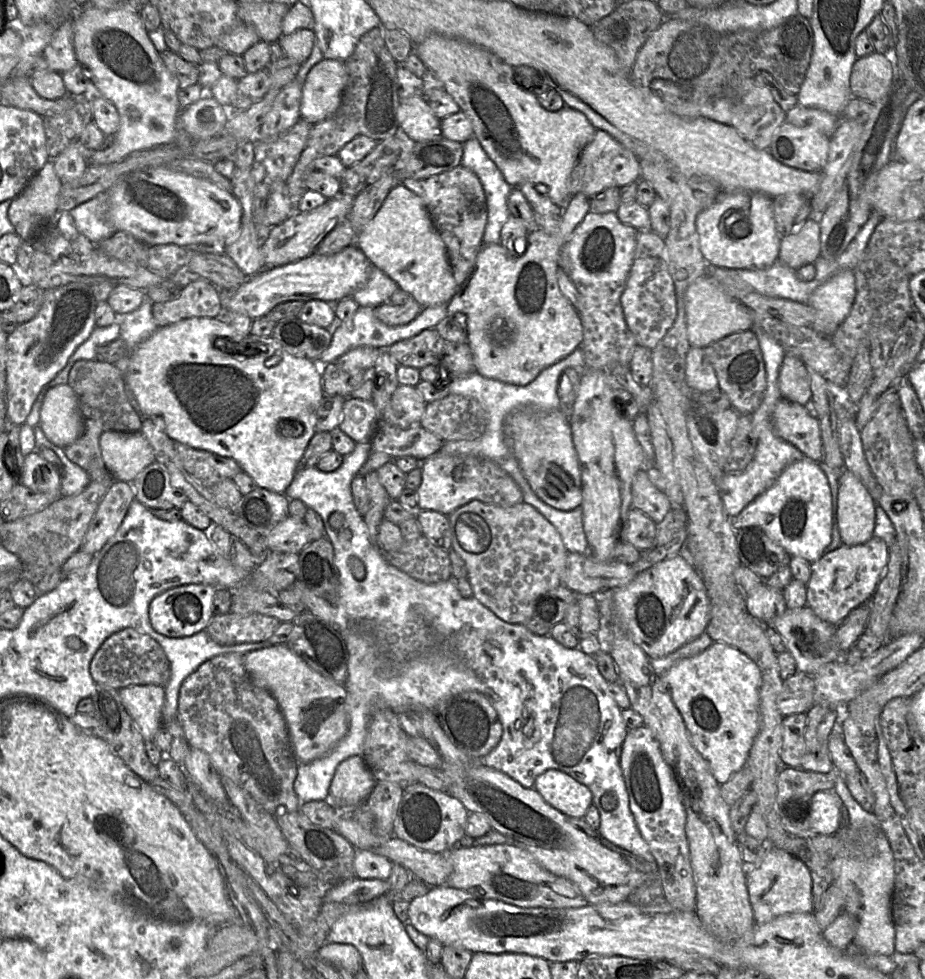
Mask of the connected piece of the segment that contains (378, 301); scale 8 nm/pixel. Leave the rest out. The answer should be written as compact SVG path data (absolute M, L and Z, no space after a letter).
M373 266L367 282L352 296L360 307L378 307L390 303L399 286L386 273Z

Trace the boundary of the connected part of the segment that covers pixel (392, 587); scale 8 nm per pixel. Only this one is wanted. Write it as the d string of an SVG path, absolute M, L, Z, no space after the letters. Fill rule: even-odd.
M356 443L355 449L344 456L341 466L332 472L323 472L316 467L298 469L285 491L288 498L303 501L307 508L321 516L326 537L333 545L334 561L339 571L334 626L344 638L349 652L348 674L344 683L348 698L348 732L326 755L298 765L294 790L300 801L330 799L329 789L338 765L351 756L363 755L369 722L378 708L389 708L396 714L418 709L435 711L436 706L451 695L477 691L489 699L503 726L500 742L481 758L481 763L507 774L525 788L534 788L536 778L549 769L561 770L586 785L592 793L592 804L600 814L600 835L654 867L651 877L636 888L627 901L637 906L664 901L657 864L630 810L620 767L622 745L628 729L621 715L622 709L614 700L609 683L600 673L595 658L578 647L569 649L562 646L550 635L539 636L524 625L503 621L474 596L463 597L456 586L457 579L453 577L428 584L391 565L380 547L372 543L364 517L358 512L351 492L351 482L371 451L370 443ZM334 512L344 516L340 528L333 528L329 522ZM351 557L359 558L365 565L366 576L363 580L353 575L349 566ZM606 794L612 794L616 799L617 805L613 810L605 810L601 805L601 798Z

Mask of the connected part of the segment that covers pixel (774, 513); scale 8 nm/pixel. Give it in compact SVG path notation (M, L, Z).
M804 457L787 466L771 488L754 499L737 517L731 519L731 527L735 530L759 527L791 556L802 557L813 564L823 557L832 541L833 504L828 478L819 462Z

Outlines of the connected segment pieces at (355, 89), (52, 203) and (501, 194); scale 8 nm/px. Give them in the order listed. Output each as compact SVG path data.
M376 27L365 33L358 41L353 54L345 61L345 65L348 78L338 110L328 119L312 125L306 145L286 181L294 207L307 190L306 179L309 173L315 170L316 159L337 155L357 136L367 136L376 142L381 142L400 130L396 78L399 63L394 60L386 46L383 28Z
M47 162L31 179L20 195L11 200L8 218L16 227L31 215L54 218L58 214L61 181L52 162Z
M476 137L463 143L461 165L477 175L485 192L488 219L483 244L498 244L501 241L501 229L511 215L507 207L507 199L511 190L516 187L512 187L505 181L504 176Z

